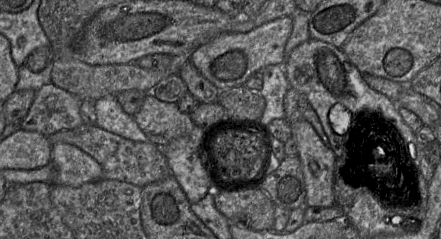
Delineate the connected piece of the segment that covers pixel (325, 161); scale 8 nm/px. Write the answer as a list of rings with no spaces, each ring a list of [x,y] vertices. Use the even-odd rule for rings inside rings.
[[[302,118],[290,123],[300,158],[306,189],[306,204],[311,207],[331,207],[336,204],[334,174],[336,156],[326,146],[314,127]]]

